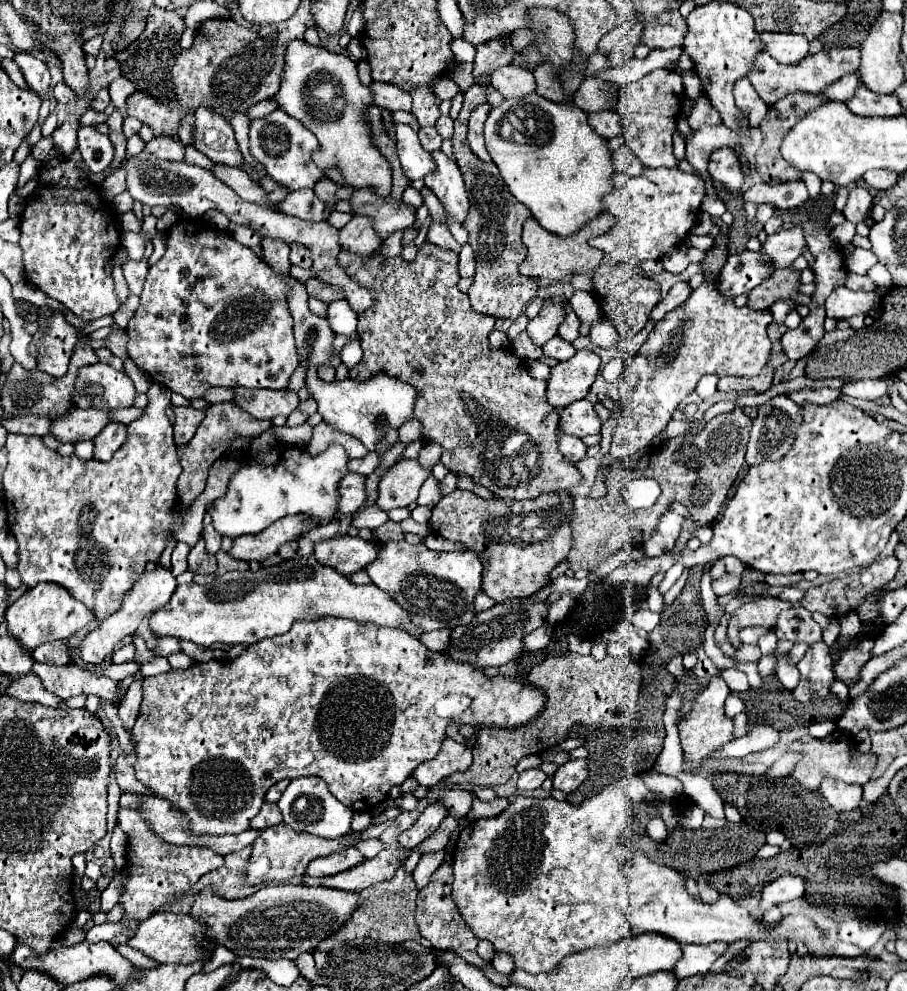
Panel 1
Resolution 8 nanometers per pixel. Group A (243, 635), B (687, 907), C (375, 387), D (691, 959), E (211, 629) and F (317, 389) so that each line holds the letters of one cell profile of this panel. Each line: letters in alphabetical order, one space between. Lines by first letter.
A E
B
C F
D

